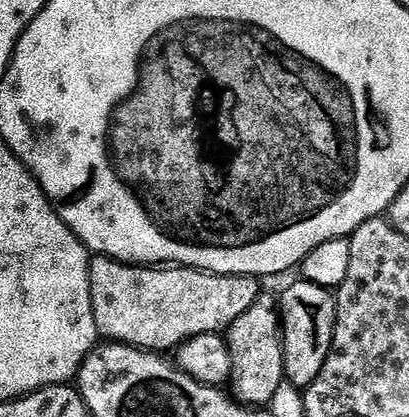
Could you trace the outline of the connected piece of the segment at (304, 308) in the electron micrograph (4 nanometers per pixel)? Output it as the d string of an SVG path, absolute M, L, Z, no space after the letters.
M297 278L279 295L279 327L281 329L281 353L285 355L286 381L304 390L314 381L329 353L333 341L333 323L337 317L334 293L310 280Z

